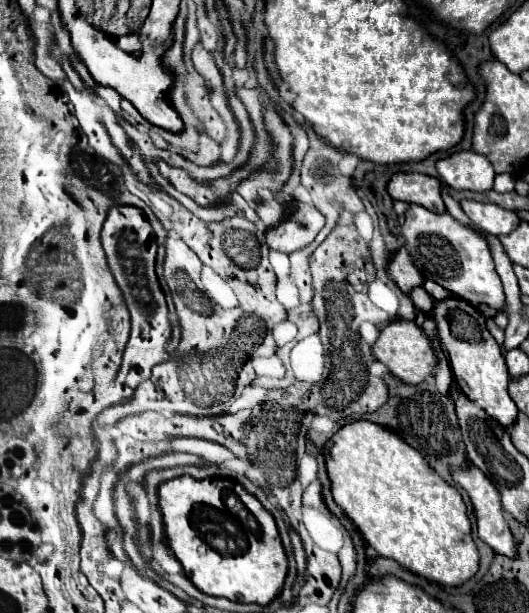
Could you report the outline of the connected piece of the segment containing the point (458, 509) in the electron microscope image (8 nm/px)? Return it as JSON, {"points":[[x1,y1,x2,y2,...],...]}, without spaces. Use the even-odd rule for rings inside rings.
{"points":[[354,421,344,425,328,443,326,455,328,475,332,481,332,497,346,511,346,515,360,529,366,543,380,555,398,561,404,569,420,577,458,587,476,575,480,567,478,549,472,539,470,519,460,491,448,485,424,457,402,441,398,435,370,421]]}

